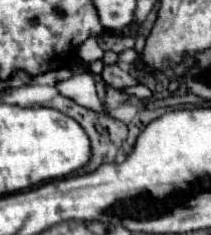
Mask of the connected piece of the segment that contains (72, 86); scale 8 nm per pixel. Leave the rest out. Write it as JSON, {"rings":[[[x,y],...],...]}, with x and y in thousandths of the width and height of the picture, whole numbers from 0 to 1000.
{"rings":[[[374,306],[355,323],[336,323],[327,340],[270,357],[270,383],[355,426],[365,443],[403,451],[403,460],[441,460],[441,477],[507,477],[498,443],[469,426],[460,391],[450,391],[450,340],[441,340],[441,315],[422,306]]]}

